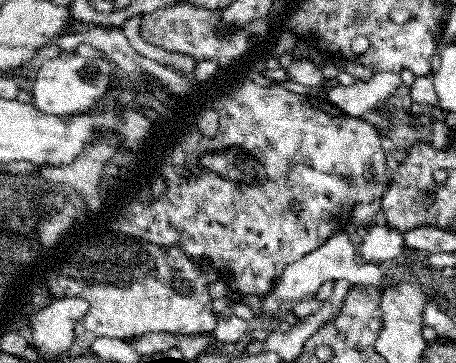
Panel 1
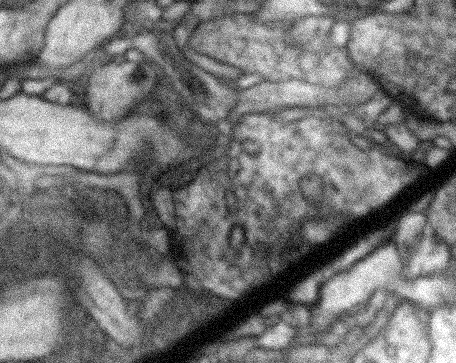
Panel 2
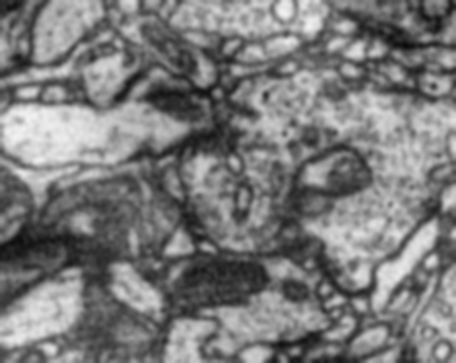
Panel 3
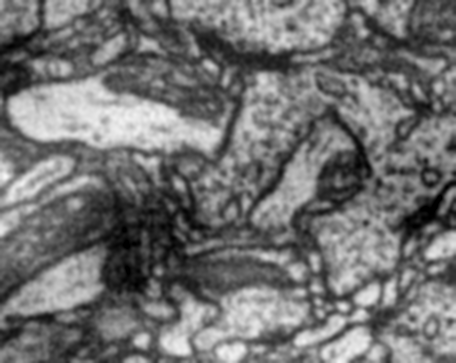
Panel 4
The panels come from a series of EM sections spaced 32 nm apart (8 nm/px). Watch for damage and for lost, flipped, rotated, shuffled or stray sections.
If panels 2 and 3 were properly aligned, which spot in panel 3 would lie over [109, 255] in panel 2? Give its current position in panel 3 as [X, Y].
[125, 239]

